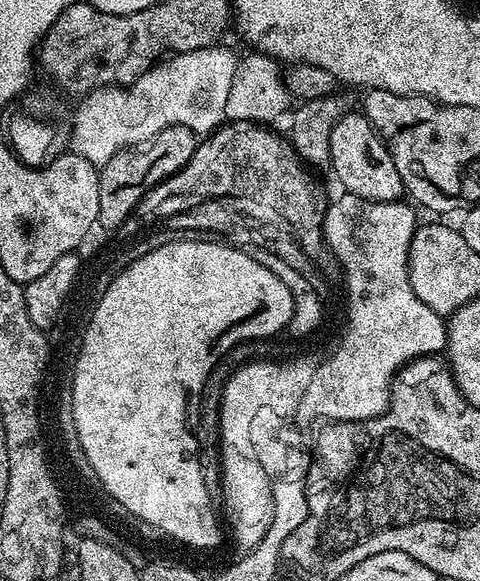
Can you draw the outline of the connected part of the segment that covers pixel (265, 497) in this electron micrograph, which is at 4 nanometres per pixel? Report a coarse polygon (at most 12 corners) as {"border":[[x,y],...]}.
{"border":[[250,452],[222,454],[221,513],[239,551],[273,523],[273,487]]}

